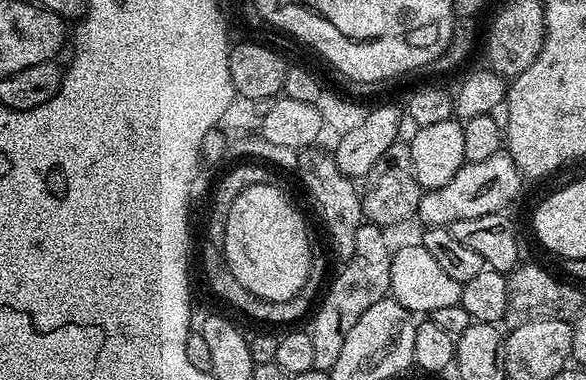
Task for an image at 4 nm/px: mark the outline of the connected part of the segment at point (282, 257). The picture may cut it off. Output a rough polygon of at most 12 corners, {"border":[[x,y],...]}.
{"border":[[274,183],[223,222],[229,270],[255,296],[291,299],[315,263],[309,229]]}

